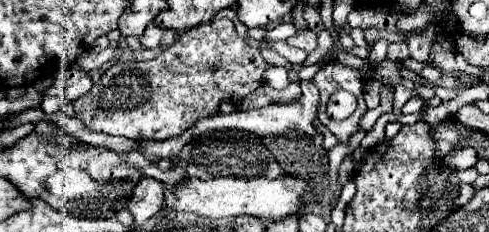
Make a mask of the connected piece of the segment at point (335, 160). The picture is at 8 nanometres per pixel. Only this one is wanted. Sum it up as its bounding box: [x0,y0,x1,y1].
[329,131,366,198]

